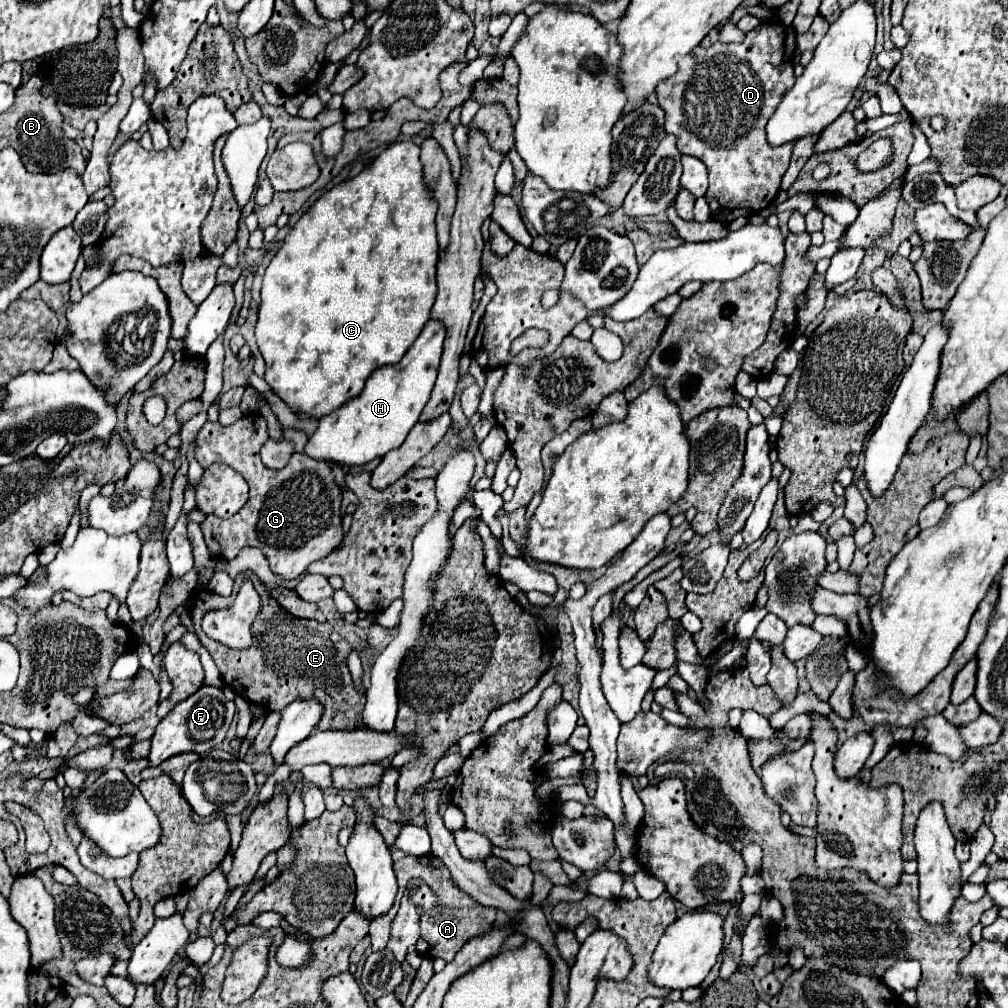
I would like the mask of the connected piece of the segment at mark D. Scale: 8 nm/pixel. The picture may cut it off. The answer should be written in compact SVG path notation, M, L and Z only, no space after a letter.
M762 23L750 33L742 43L714 43L708 49L694 47L678 67L678 73L656 89L658 105L666 113L664 129L666 133L676 135L678 151L682 155L692 155L704 161L710 173L710 187L704 199L710 205L712 219L718 223L732 223L738 217L750 217L760 209L772 205L780 179L790 165L790 155L794 145L784 145L778 149L770 149L766 145L766 121L770 113L774 113L774 105L782 99L782 93L794 85L794 65L792 55L796 51L796 31L788 25L780 23Z

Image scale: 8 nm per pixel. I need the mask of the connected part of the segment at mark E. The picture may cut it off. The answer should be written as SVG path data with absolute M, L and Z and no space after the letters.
M260 581L252 583L262 597L262 611L258 615L258 621L254 623L254 649L248 651L232 651L222 647L214 639L208 639L200 629L200 603L192 595L196 633L202 645L210 651L224 685L238 693L238 697L262 707L270 707L270 711L280 711L294 699L314 697L326 707L322 721L316 725L316 731L362 729L364 695L354 689L350 671L346 667L346 655L352 651L346 639L342 639L328 623L290 617L290 613L278 609L278 603L270 597Z

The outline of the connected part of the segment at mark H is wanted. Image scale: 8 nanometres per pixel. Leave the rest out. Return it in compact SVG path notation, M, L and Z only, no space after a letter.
M428 321L400 363L382 367L374 373L374 377L370 377L370 381L366 381L366 389L358 399L348 401L342 409L336 409L320 419L318 429L310 435L304 447L304 453L316 461L354 467L366 465L384 457L388 451L398 449L410 429L418 423L418 417L430 399L438 375L444 337L444 325L440 321Z

